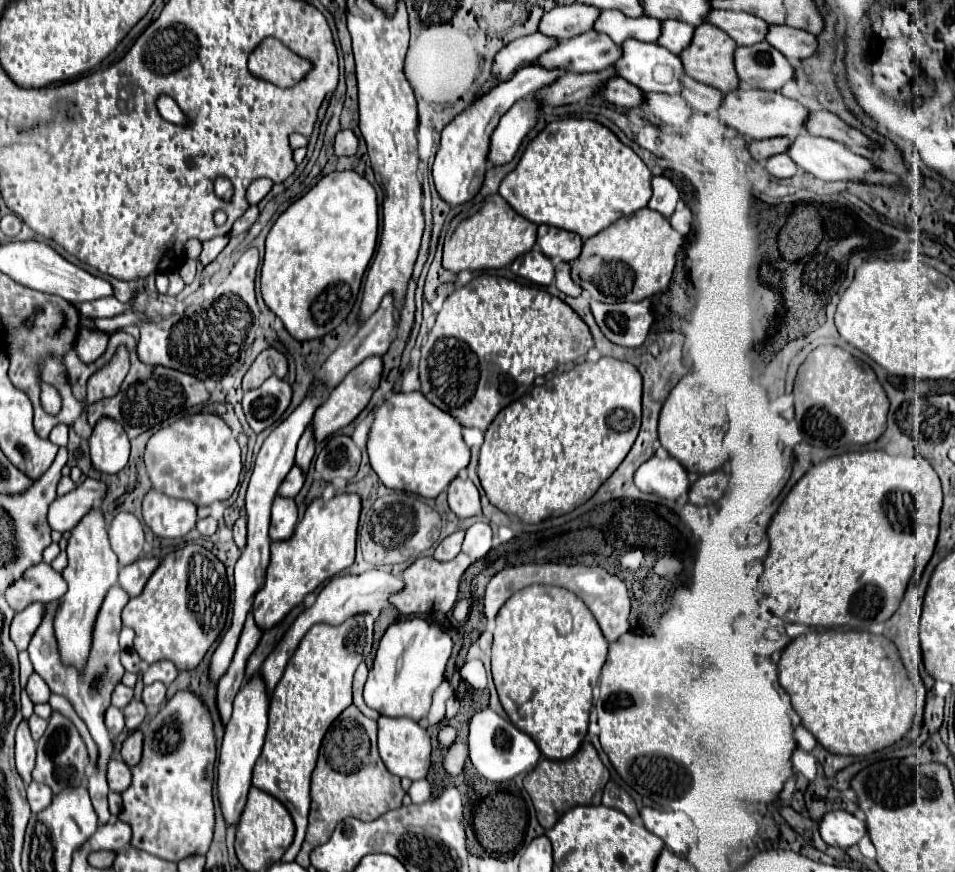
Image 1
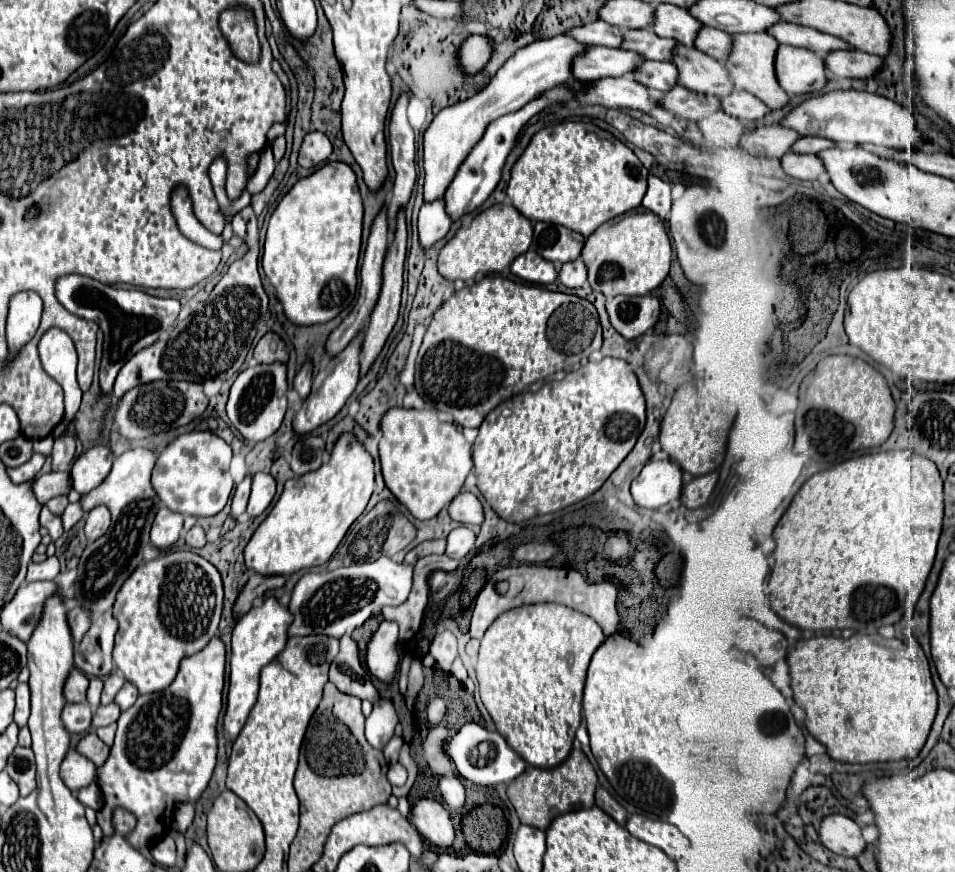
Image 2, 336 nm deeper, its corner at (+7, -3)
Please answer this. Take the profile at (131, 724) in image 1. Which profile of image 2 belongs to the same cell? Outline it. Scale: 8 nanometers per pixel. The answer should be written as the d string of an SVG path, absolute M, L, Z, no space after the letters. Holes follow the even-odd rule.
M113 669L105 679L103 679L103 693L101 693L101 705L109 705L115 697L115 691L119 691L119 687L123 687L125 679L119 675L117 669Z

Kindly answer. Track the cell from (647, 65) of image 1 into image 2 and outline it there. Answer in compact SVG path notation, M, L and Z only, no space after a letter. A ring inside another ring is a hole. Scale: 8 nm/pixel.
M695 47L687 49L687 55L691 55L691 59L675 59L675 65L679 67L679 85L715 97L725 97L735 91L723 63L703 55L703 51L697 51Z

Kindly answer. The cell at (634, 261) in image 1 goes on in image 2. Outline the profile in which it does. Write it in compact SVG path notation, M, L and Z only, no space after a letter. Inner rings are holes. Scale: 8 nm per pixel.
M647 209L627 211L603 223L587 241L581 253L589 269L589 285L605 297L647 295L659 287L671 267L671 243L665 223Z

